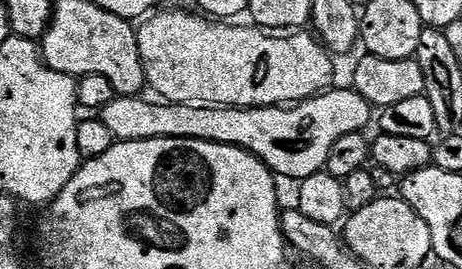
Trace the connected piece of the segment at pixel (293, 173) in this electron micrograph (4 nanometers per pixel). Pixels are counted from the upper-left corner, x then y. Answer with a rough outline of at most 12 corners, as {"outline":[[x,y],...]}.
{"outline":[[353,87],[293,106],[223,108],[115,95],[115,141],[236,146],[275,177],[325,169],[336,138],[362,132]]}

